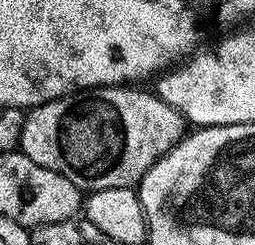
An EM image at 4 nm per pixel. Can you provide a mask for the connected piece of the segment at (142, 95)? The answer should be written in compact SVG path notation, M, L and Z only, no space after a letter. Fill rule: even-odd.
M132 85L93 87L81 90L79 94L69 93L60 99L52 99L49 103L31 108L24 117L19 150L23 151L26 157L30 157L30 161L62 173L62 177L70 181L86 181L86 189L94 179L106 177L106 165L114 165L126 153L126 169L118 169L118 181L112 183L117 183L120 187L135 188L142 176L163 155L174 150L186 134L183 113L177 107L171 107L167 98L160 96L159 99L148 91L136 90L140 89Z

